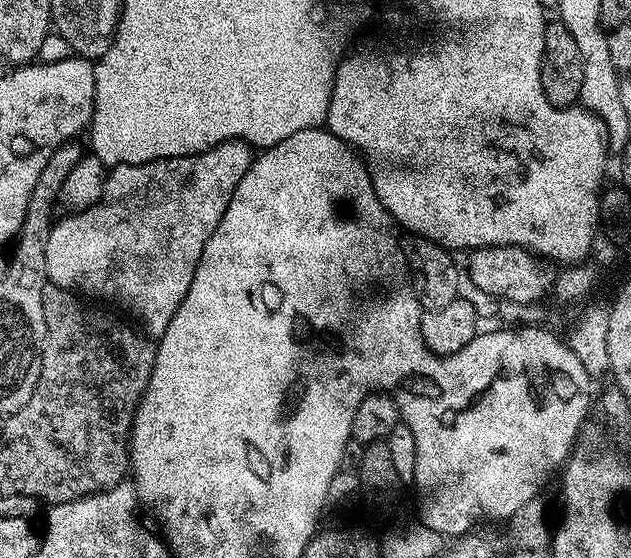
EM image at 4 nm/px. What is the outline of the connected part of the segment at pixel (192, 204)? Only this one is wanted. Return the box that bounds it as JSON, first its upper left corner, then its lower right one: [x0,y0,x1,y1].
[44,138,251,337]

